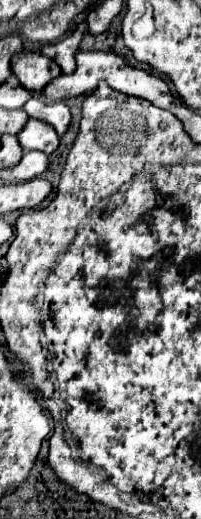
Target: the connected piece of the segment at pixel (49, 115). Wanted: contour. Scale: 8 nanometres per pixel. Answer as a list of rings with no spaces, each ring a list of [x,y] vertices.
[[[31,98],[24,104],[24,112],[28,112],[30,118],[42,120],[46,124],[50,124],[58,136],[62,136],[68,130],[70,124],[70,108],[64,102],[56,102],[56,104],[44,104],[42,100]]]

